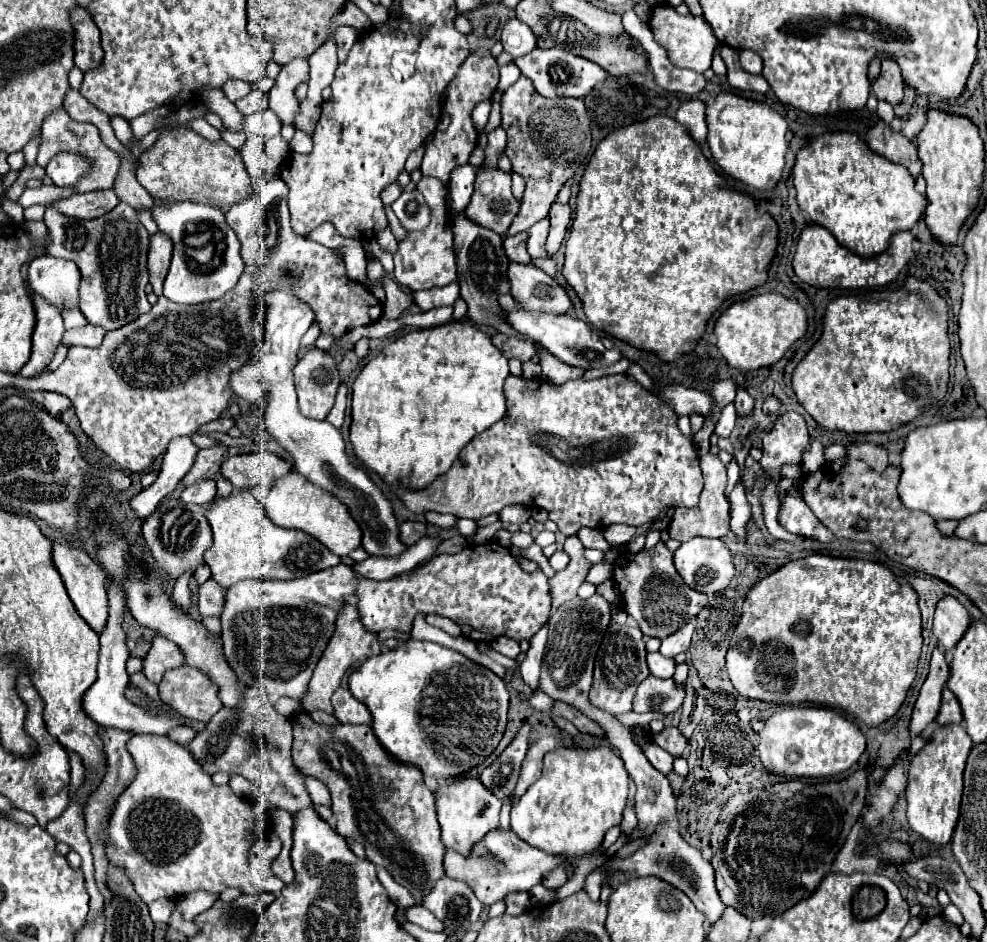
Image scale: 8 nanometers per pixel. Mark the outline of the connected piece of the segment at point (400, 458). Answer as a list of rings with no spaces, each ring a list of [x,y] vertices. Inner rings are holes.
[[[450,321],[438,327],[430,327],[430,329],[418,329],[418,331],[410,331],[402,337],[398,337],[396,341],[388,343],[356,377],[354,387],[352,387],[352,425],[350,425],[350,441],[354,445],[354,453],[356,457],[372,471],[376,471],[396,495],[406,493],[408,489],[418,489],[418,487],[426,487],[430,485],[438,475],[442,475],[442,471],[448,471],[450,465],[454,463],[454,459],[458,457],[458,453],[468,445],[468,441],[476,435],[486,431],[488,427],[492,427],[496,421],[500,421],[506,413],[506,403],[504,403],[504,395],[502,395],[502,385],[504,379],[510,375],[508,371],[508,359],[492,345],[490,335],[486,335],[484,331],[480,331],[474,323],[468,321]]]

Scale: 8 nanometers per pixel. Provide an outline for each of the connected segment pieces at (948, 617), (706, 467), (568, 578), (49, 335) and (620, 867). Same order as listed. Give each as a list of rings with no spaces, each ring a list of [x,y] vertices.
[[[944,597],[934,613],[934,635],[938,639],[938,645],[946,651],[954,649],[956,643],[964,637],[964,631],[970,627],[970,623],[970,615],[960,603],[954,597]]]
[[[706,453],[704,457],[700,457],[700,467],[704,473],[704,491],[700,495],[700,503],[692,509],[686,509],[686,507],[674,509],[672,523],[668,525],[668,533],[672,539],[688,541],[692,537],[724,537],[730,531],[730,513],[728,513],[728,503],[724,501],[726,467],[712,453]]]
[[[576,535],[568,537],[566,543],[564,543],[564,551],[570,555],[570,563],[564,571],[558,571],[554,573],[554,577],[548,579],[550,583],[550,595],[552,595],[552,609],[550,609],[550,615],[564,603],[564,601],[570,601],[576,597],[576,591],[578,587],[582,585],[586,573],[588,573],[588,567],[590,563],[582,557],[584,553],[584,547],[580,543],[580,539]]]
[[[28,287],[28,293],[36,305],[36,329],[32,335],[30,361],[20,369],[22,377],[34,377],[48,369],[48,363],[52,361],[64,333],[62,317],[56,311],[56,307],[52,307],[40,295],[30,291],[30,287]]]
[[[660,825],[660,831],[656,831],[650,839],[648,845],[644,845],[642,849],[638,849],[636,853],[624,857],[624,859],[612,859],[610,863],[604,865],[606,873],[608,873],[608,879],[610,883],[604,883],[604,885],[610,885],[612,889],[616,889],[620,883],[626,883],[628,879],[634,879],[634,877],[658,877],[658,879],[664,879],[666,883],[674,885],[676,889],[684,891],[690,901],[696,905],[698,911],[702,911],[708,919],[708,923],[716,923],[716,919],[720,919],[720,915],[724,913],[724,905],[720,901],[720,895],[716,891],[716,885],[714,885],[714,869],[712,865],[700,855],[698,849],[690,847],[682,837],[680,833],[670,827],[670,825]]]

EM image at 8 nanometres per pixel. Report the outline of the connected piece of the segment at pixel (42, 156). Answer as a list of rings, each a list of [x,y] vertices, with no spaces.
[[[58,109],[58,111],[50,113],[46,117],[44,125],[42,125],[42,143],[40,143],[40,151],[38,151],[38,165],[46,167],[46,163],[60,151],[78,153],[78,155],[86,157],[92,163],[90,169],[86,171],[86,175],[82,177],[82,181],[72,187],[76,193],[112,189],[114,187],[114,179],[116,179],[118,169],[120,169],[120,157],[102,143],[100,135],[98,135],[98,129],[94,125],[90,125],[90,123],[74,123],[64,109]]]

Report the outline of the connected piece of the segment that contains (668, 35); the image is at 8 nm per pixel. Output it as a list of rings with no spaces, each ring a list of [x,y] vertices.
[[[658,5],[652,7],[650,29],[654,33],[654,39],[666,49],[670,61],[676,63],[676,67],[692,69],[696,73],[704,73],[706,69],[710,69],[718,41],[704,17],[682,17],[670,5]]]

